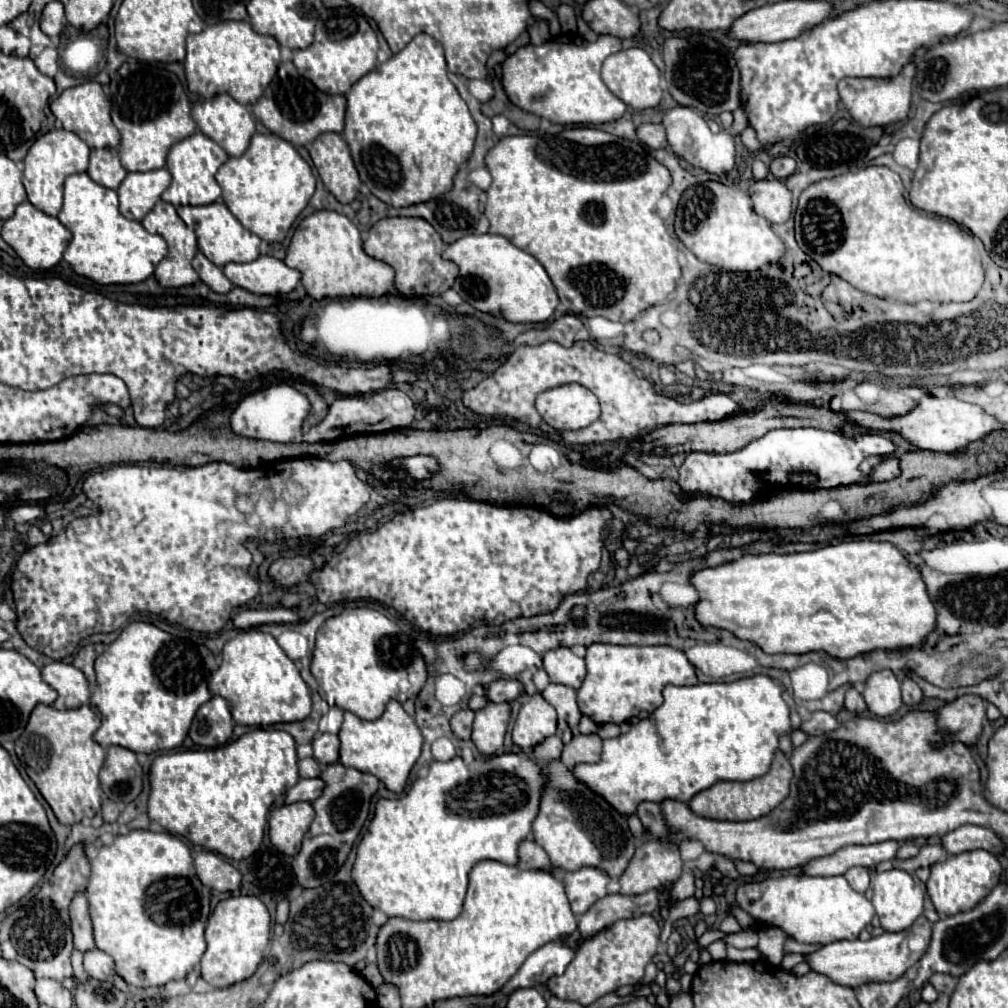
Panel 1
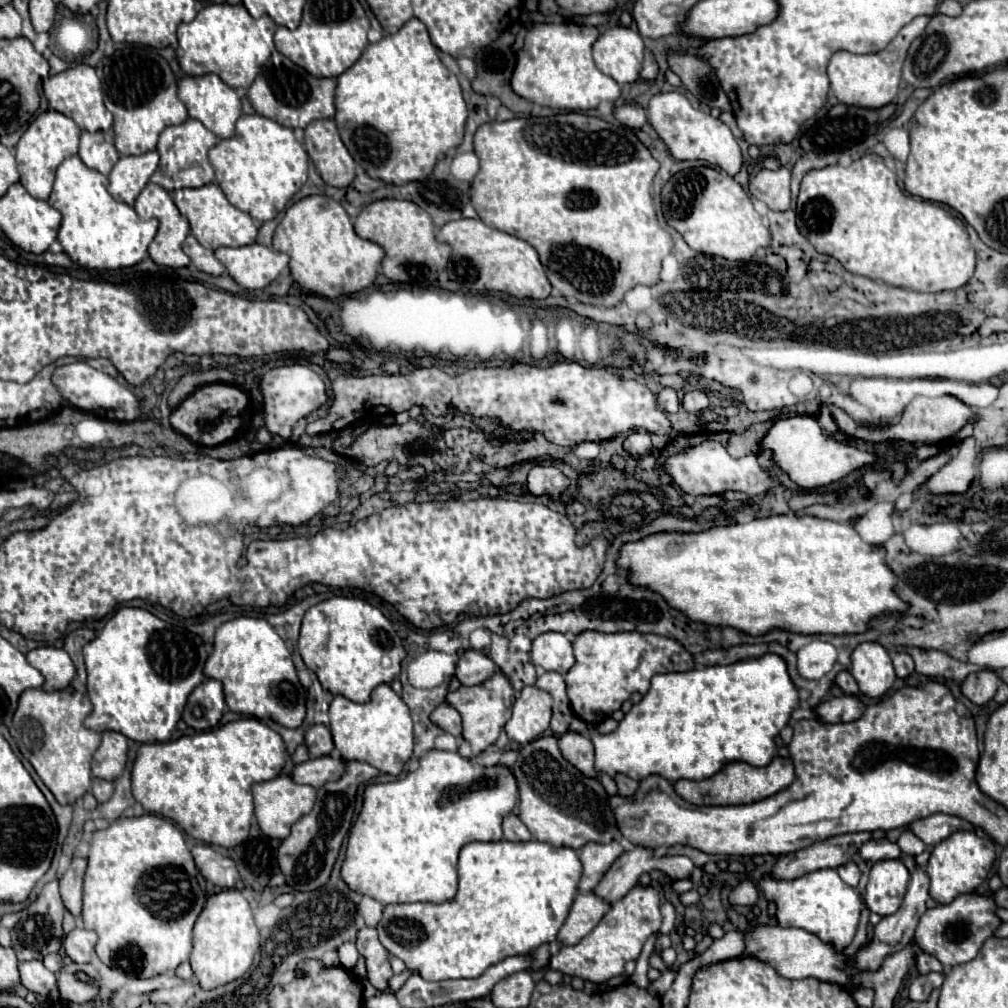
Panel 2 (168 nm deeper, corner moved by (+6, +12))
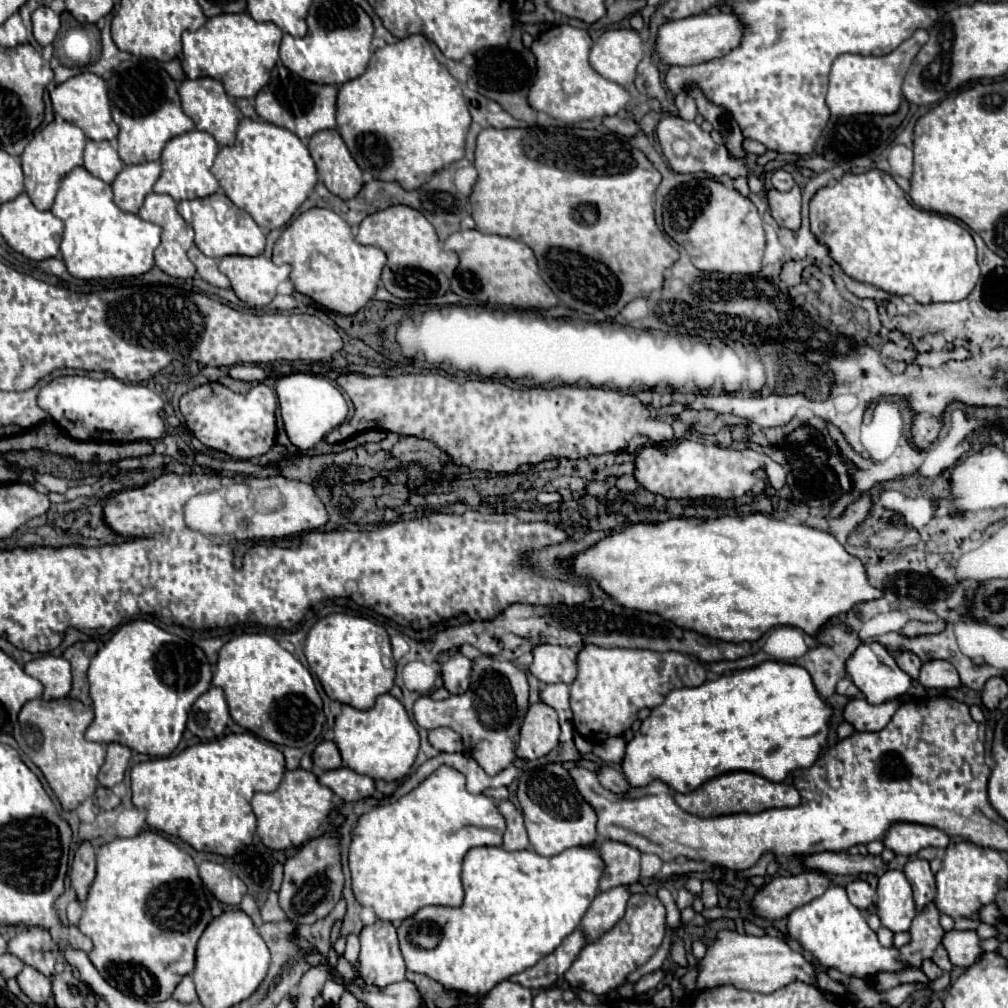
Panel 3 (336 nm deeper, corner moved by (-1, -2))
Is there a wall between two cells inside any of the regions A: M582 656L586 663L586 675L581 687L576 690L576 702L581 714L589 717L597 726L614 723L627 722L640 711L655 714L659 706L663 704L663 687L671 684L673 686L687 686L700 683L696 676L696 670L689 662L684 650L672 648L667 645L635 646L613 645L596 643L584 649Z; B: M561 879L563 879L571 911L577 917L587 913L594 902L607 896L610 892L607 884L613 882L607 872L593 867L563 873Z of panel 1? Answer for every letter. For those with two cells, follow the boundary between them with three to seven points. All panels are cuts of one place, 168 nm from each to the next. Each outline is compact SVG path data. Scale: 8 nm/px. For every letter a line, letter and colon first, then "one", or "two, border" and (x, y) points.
A: one
B: one

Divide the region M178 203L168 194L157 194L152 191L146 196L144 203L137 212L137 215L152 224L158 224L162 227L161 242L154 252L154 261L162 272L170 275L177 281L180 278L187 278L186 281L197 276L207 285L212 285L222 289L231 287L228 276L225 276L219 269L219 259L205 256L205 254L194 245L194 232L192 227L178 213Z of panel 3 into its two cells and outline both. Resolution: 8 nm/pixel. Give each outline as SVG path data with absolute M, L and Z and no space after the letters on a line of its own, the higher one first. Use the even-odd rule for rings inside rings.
M152 191L146 196L144 203L137 212L137 215L152 224L158 224L162 227L161 242L154 252L154 261L162 272L170 275L177 281L182 281L180 278L187 278L186 281L193 279L197 275L196 267L188 258L187 253L189 248L194 245L194 232L192 227L178 213L178 203L173 200L168 194L157 194Z
M193 245L187 253L188 258L197 270L197 277L205 281L207 285L212 285L222 289L231 287L228 276L225 276L219 269L219 259L205 256L205 254Z

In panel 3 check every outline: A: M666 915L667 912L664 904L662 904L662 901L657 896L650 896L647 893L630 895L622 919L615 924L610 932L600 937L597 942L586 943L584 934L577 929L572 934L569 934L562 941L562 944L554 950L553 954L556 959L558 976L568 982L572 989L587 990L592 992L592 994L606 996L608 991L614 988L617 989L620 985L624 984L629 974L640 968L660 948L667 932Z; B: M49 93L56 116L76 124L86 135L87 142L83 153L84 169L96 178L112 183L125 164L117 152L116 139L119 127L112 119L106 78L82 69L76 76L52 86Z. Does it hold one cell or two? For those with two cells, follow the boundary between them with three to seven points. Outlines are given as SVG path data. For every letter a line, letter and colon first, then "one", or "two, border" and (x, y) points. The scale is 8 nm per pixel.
A: two, border (587, 943), (580, 949), (577, 956), (562, 974), (562, 977)
B: two, border (87, 139), (108, 139), (115, 142)

